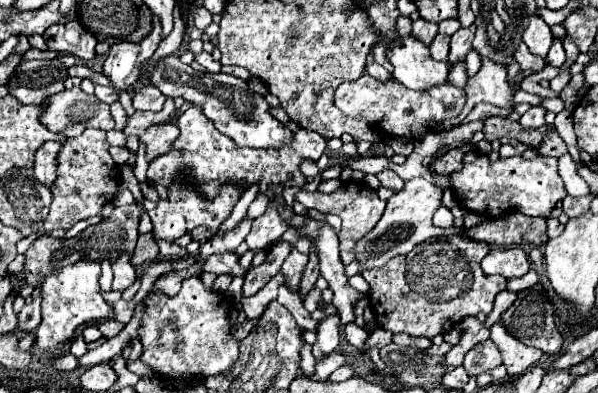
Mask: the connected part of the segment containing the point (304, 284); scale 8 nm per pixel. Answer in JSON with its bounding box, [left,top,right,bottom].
[299,247,319,301]

